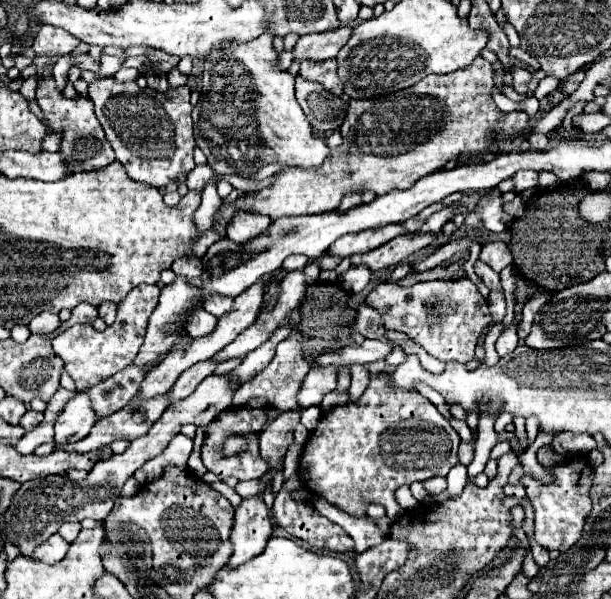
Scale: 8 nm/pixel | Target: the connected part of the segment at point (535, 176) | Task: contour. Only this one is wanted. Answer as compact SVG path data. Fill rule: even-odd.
M521 170L519 174L513 176L515 180L515 192L523 192L523 190L529 190L529 188L535 188L539 184L539 172L535 170Z

